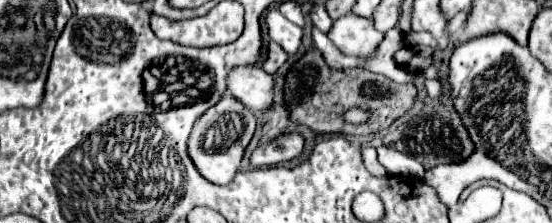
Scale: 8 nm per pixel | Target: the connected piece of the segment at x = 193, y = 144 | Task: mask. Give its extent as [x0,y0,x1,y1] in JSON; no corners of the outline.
[187,93,257,185]

